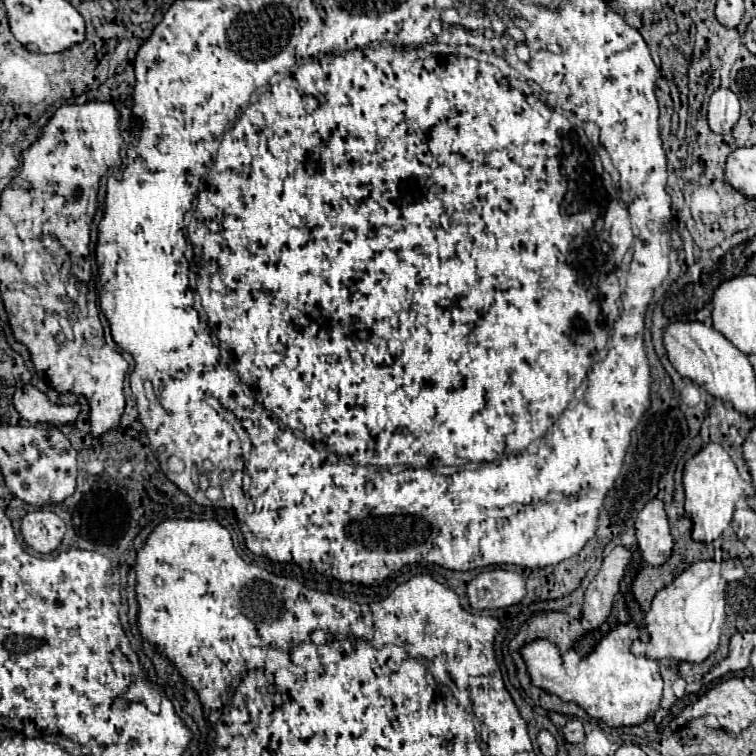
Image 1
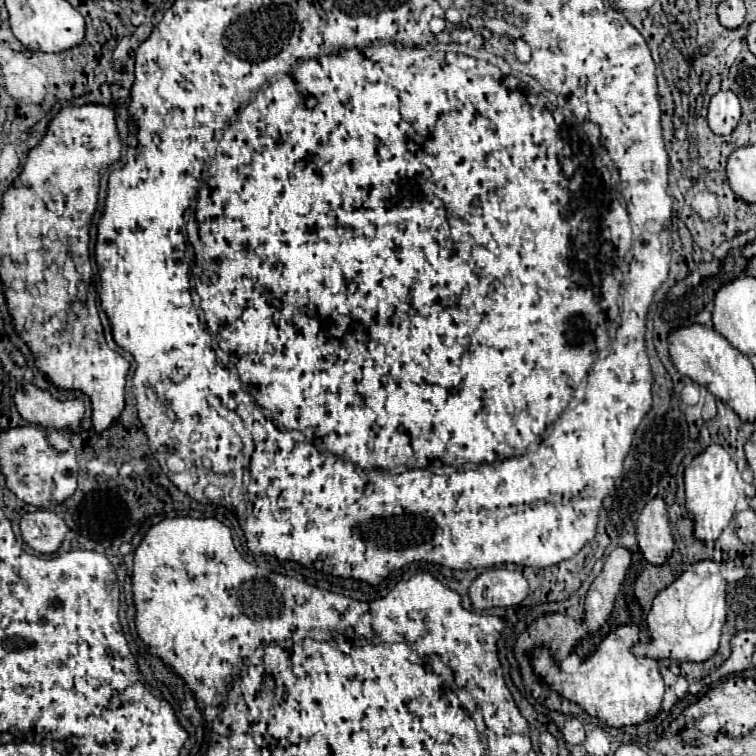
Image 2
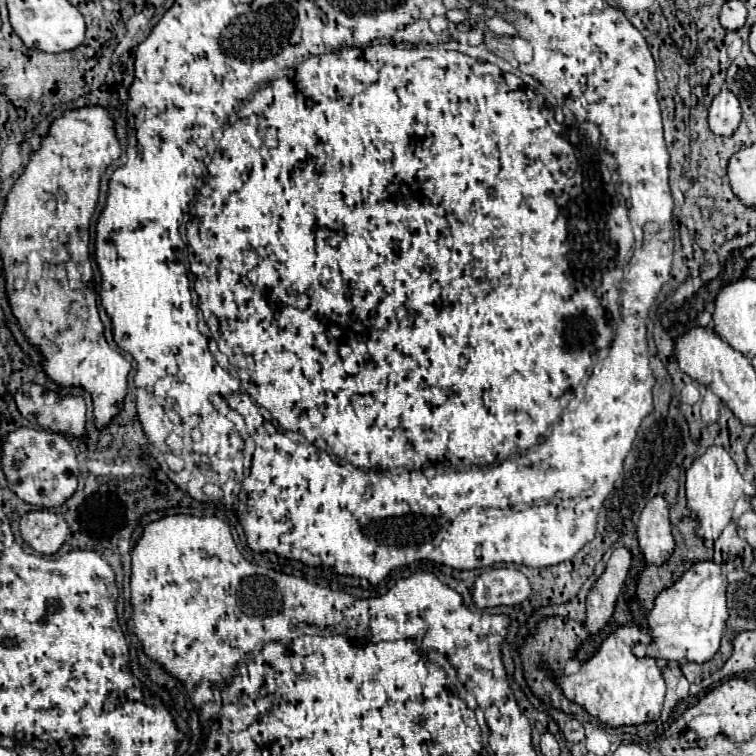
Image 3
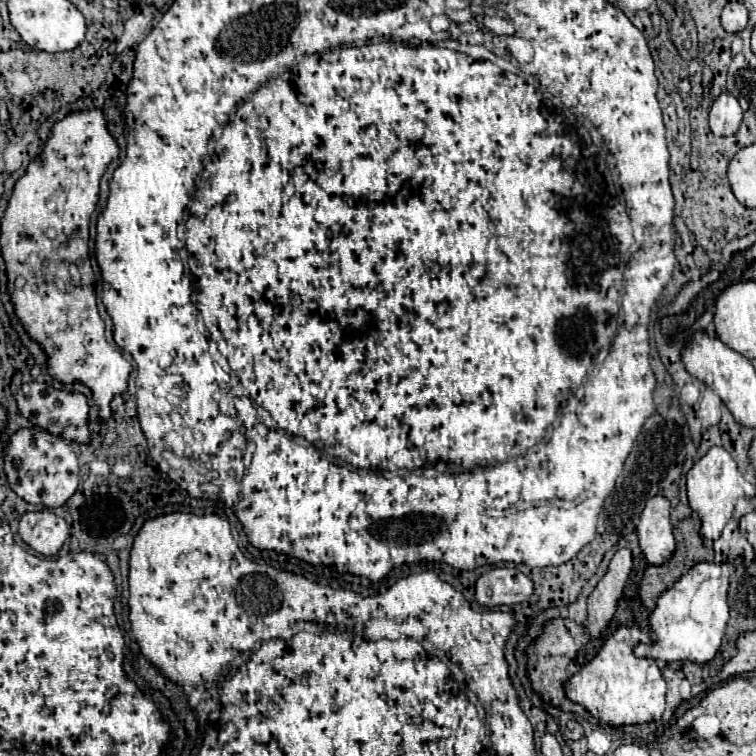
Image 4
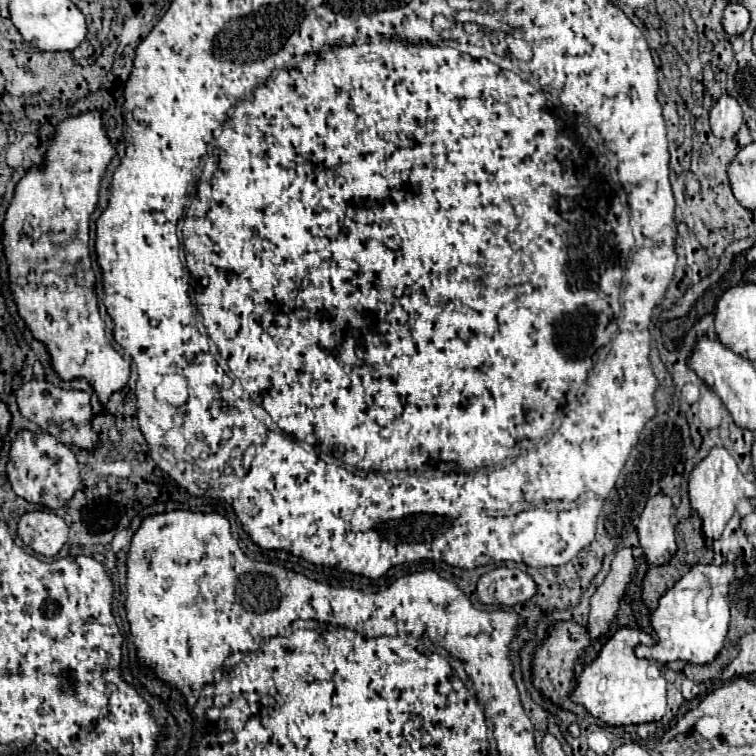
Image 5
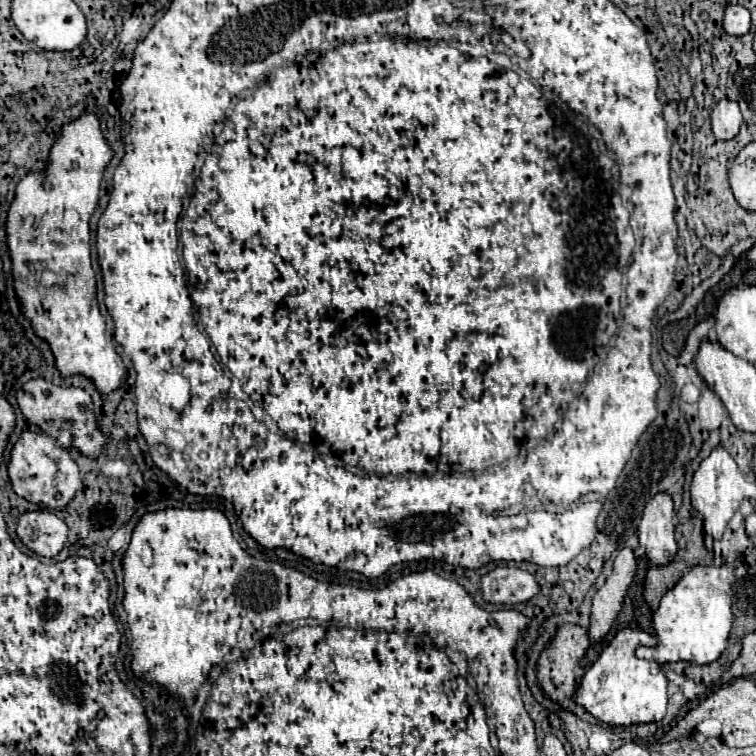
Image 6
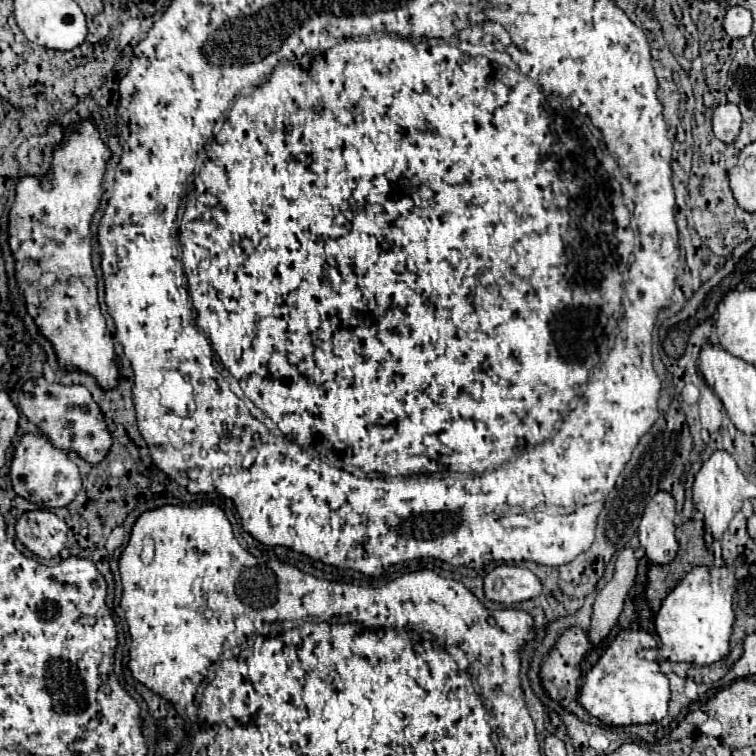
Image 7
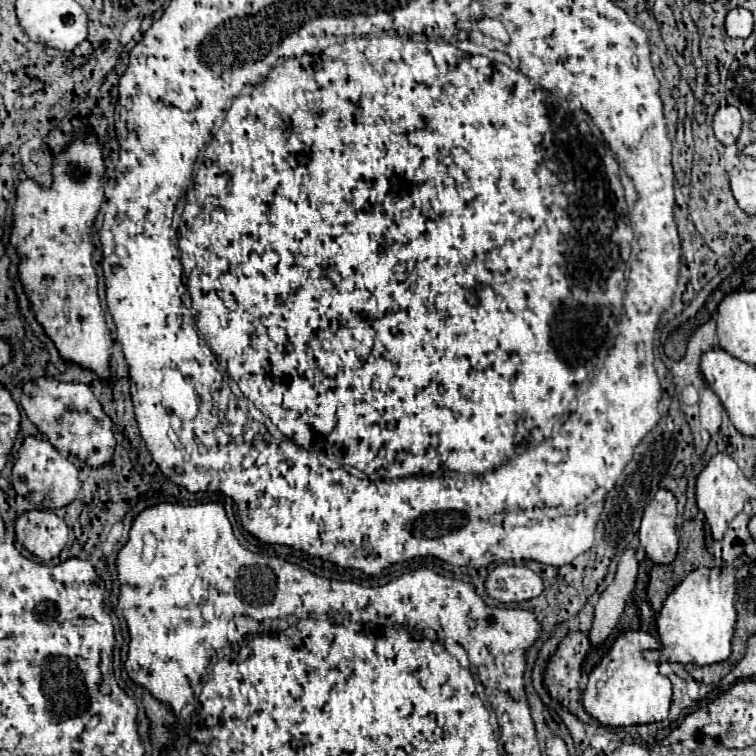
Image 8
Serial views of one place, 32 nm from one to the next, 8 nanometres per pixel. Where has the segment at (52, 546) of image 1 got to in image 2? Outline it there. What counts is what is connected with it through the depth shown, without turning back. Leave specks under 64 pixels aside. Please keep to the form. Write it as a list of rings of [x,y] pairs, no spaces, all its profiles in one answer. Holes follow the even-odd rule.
[[[36,510],[28,512],[20,520],[22,540],[40,554],[52,554],[60,548],[68,526],[66,522],[52,510]]]

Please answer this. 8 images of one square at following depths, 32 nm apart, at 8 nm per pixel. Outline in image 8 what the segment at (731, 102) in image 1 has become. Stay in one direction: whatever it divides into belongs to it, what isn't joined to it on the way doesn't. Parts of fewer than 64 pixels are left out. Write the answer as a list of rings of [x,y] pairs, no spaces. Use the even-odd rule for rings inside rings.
[[[720,106],[716,116],[714,116],[714,134],[716,138],[728,146],[734,144],[740,136],[740,128],[742,128],[742,116],[738,112],[738,108],[734,106]]]

